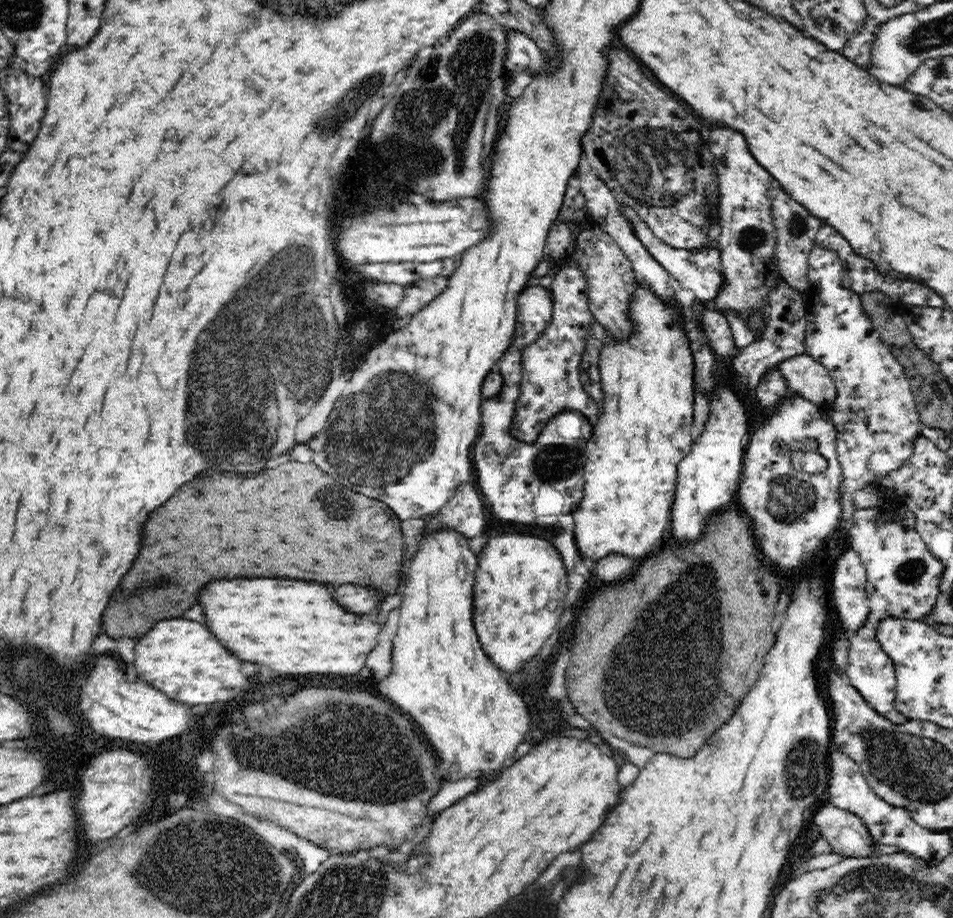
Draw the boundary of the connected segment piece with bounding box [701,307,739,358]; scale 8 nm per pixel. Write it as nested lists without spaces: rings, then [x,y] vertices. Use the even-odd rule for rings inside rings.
[[[707,308],[703,313],[701,328],[716,355],[733,358],[738,352],[727,318],[721,312]]]

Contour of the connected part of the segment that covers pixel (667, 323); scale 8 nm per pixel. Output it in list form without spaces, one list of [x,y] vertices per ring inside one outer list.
[[[640,282],[630,297],[628,316],[633,323],[632,334],[628,338],[610,338],[600,350],[599,373],[604,402],[598,422],[592,426],[591,438],[585,444],[588,462],[584,465],[583,498],[572,512],[577,552],[589,565],[595,565],[610,554],[638,560],[654,552],[671,527],[677,466],[695,441],[690,435],[696,392],[693,358],[690,342],[680,327],[679,312],[671,302],[663,302]]]

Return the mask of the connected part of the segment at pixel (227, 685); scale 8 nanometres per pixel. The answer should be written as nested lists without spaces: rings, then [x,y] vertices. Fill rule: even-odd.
[[[184,618],[156,622],[136,644],[138,676],[152,688],[166,692],[172,700],[184,704],[228,702],[240,696],[248,688],[248,680],[240,672],[240,666],[242,662],[232,656],[204,624]]]

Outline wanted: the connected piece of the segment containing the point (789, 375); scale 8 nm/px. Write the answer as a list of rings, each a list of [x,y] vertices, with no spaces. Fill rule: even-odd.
[[[808,354],[798,355],[776,367],[795,393],[823,406],[836,396],[836,387],[828,369]]]

